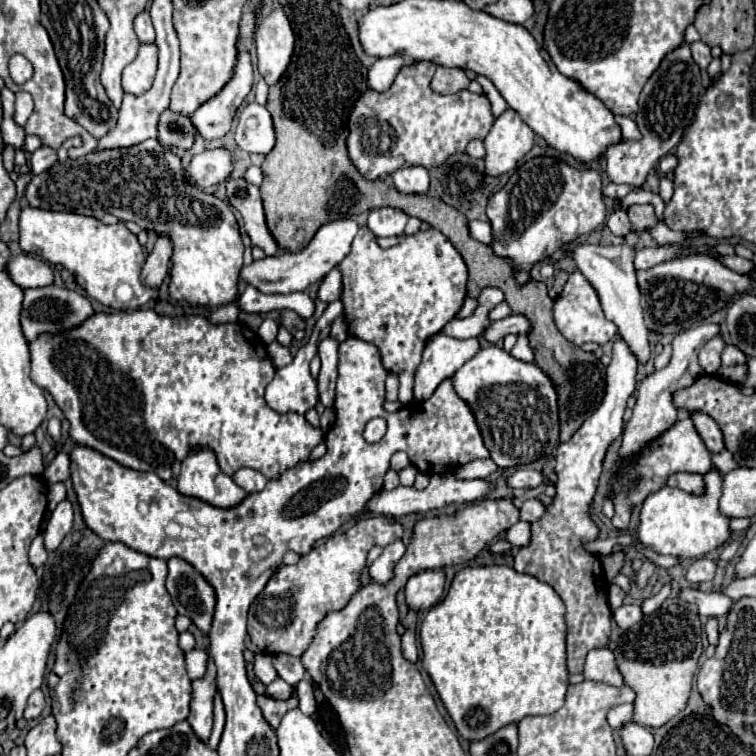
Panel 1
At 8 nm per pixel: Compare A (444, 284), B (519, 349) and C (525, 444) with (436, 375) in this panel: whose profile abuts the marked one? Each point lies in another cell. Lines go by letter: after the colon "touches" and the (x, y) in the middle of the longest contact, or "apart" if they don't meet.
A: touches (420, 362)
B: apart
C: touches (467, 360)

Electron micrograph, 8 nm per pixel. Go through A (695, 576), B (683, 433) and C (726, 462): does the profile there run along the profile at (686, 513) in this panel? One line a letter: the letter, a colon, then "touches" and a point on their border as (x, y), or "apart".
A: touches (696, 558)
B: touches (651, 493)
C: touches (718, 470)

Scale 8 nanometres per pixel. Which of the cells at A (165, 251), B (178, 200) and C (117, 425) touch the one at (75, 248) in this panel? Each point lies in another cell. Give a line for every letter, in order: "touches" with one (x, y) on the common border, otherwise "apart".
A: touches (139, 276)
B: touches (63, 211)
C: touches (126, 309)

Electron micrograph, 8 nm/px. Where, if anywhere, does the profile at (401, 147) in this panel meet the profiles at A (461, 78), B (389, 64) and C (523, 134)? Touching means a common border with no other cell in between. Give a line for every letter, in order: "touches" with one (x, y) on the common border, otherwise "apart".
A: touches (440, 92)
B: touches (391, 83)
C: touches (489, 129)

